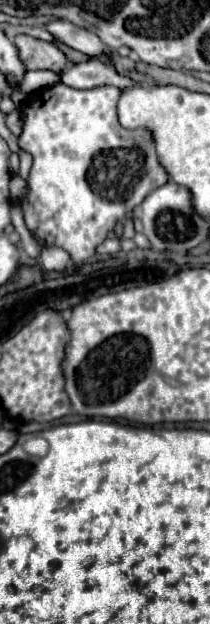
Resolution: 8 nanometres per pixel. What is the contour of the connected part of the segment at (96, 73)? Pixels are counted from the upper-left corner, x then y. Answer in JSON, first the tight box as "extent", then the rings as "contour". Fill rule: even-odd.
{"extent":[62,60,134,88],"contour":[[[88,60],[84,64],[74,64],[70,70],[62,72],[62,82],[72,88],[98,88],[98,86],[116,86],[126,88],[134,84],[130,78],[120,76],[112,66],[100,60]]]}

